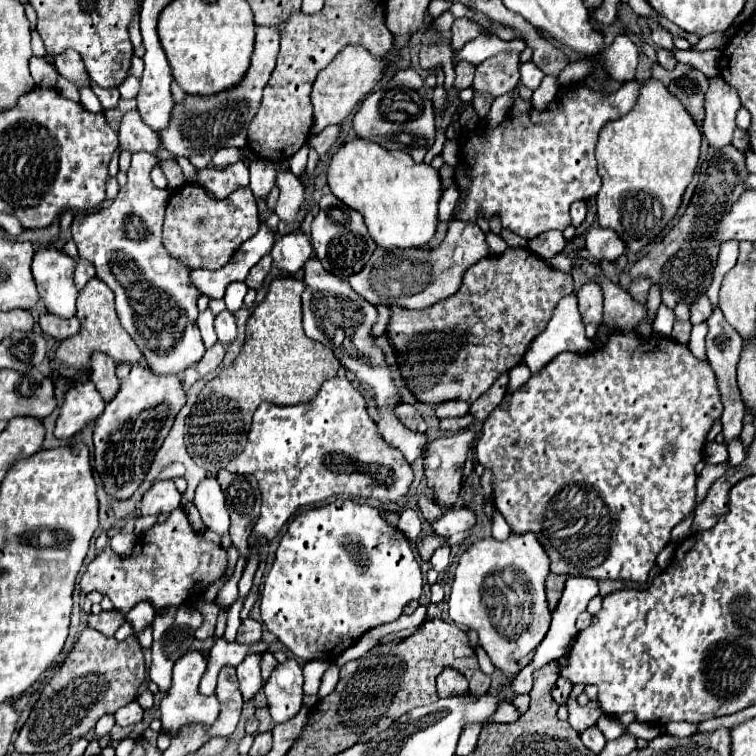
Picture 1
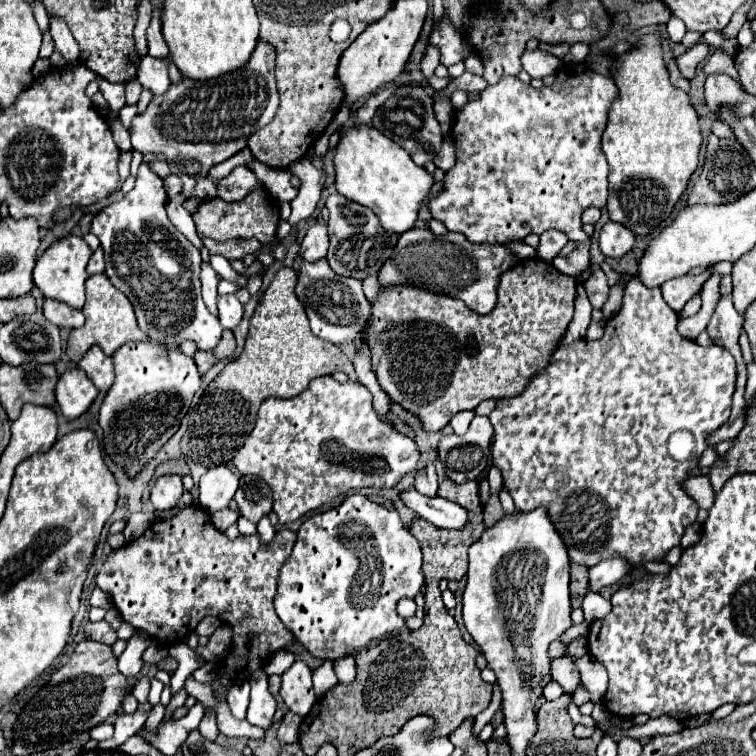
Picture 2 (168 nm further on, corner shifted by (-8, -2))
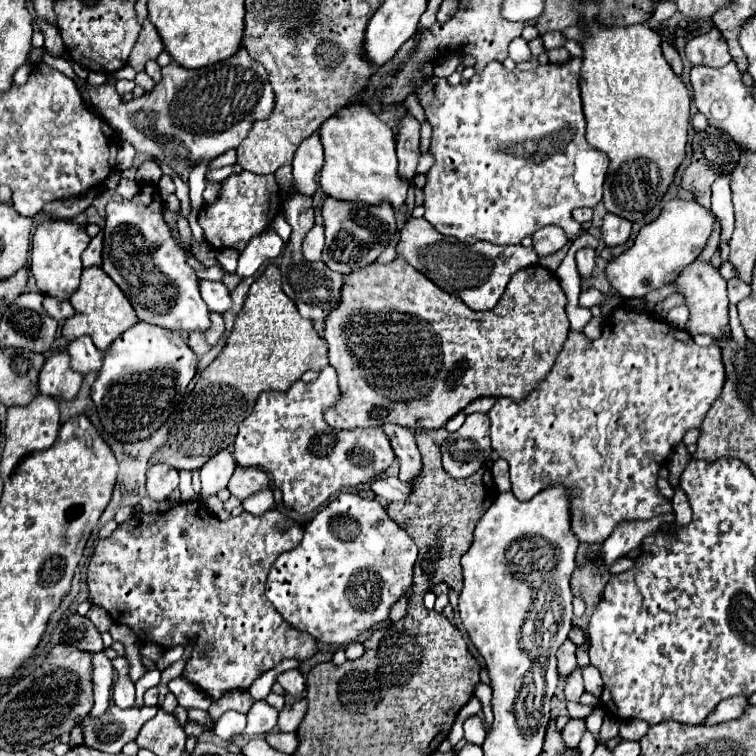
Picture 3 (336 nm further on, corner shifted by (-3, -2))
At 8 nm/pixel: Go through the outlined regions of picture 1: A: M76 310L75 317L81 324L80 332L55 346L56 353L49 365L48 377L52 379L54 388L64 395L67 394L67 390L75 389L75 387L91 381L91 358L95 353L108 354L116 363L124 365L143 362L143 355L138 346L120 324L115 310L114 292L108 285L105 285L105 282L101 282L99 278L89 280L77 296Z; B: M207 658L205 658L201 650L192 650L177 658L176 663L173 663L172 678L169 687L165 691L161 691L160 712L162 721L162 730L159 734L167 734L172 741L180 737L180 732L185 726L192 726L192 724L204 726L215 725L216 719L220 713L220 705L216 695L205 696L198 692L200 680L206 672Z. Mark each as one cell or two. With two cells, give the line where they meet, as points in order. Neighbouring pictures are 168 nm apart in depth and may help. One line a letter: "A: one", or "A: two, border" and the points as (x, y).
A: one
B: one

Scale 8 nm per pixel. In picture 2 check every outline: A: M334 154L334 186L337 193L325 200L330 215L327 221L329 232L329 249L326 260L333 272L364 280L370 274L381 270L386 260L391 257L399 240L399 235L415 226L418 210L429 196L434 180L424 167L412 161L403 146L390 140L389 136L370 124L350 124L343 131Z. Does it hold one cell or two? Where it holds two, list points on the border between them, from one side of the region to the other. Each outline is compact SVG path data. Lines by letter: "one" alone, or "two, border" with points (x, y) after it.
A: two, border (337, 193), (341, 193), (353, 201), (369, 207), (385, 228), (399, 234)

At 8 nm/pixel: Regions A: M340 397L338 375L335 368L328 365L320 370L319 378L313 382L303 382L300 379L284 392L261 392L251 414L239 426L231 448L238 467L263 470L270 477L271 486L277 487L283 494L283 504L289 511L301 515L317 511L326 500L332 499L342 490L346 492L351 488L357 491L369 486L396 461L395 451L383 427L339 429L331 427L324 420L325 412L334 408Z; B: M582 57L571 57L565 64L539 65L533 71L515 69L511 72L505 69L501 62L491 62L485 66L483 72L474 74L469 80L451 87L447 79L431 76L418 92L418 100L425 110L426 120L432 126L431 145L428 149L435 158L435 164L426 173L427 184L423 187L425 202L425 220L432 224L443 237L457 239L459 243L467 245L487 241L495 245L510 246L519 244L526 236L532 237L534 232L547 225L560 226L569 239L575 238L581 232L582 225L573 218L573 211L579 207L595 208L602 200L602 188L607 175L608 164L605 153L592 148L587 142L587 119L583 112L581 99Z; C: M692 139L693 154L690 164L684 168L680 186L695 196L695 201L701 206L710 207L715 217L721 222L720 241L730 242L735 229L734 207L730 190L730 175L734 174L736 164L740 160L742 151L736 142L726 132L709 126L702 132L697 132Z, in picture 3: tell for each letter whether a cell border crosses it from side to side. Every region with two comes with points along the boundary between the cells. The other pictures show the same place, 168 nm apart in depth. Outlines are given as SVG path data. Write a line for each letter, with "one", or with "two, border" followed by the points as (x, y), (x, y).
A: one
B: one
C: two, border (729, 175), (722, 174), (711, 184), (710, 206)

